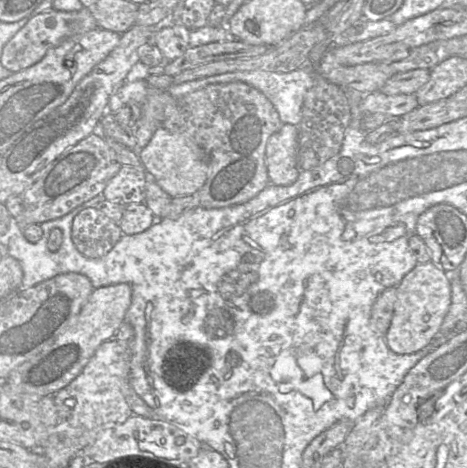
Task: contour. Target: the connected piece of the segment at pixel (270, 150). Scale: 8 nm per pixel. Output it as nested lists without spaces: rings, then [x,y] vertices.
[[[283,124],[266,145],[266,167],[271,184],[288,186],[300,173],[298,165],[298,127]]]

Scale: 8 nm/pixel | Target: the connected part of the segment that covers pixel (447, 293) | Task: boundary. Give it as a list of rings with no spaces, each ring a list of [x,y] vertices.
[[[418,263],[397,286],[393,317],[385,342],[396,354],[412,354],[426,347],[439,333],[451,304],[451,276],[434,263]]]

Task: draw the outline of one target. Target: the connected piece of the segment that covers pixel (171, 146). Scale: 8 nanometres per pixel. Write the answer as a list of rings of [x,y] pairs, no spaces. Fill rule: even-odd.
[[[162,126],[157,128],[138,157],[147,173],[171,198],[193,195],[206,182],[208,163],[202,148],[191,139],[172,133]]]

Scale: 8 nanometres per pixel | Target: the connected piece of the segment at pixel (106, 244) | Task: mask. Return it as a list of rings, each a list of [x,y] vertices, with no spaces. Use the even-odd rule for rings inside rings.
[[[94,207],[82,210],[73,219],[72,241],[87,258],[104,256],[122,235],[119,225]]]

